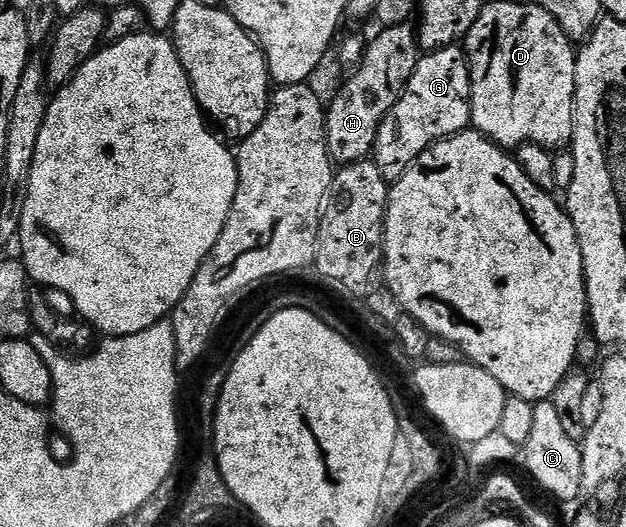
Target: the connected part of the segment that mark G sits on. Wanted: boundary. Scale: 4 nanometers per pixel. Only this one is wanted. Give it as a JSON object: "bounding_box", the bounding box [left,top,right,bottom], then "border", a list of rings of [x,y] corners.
{"bounding_box":[373,46,471,184],"border":[[[462,46],[443,47],[440,51],[429,51],[419,56],[419,64],[417,69],[413,69],[413,77],[409,77],[405,93],[397,101],[397,105],[393,105],[393,109],[385,117],[385,121],[381,125],[381,129],[377,133],[377,141],[375,142],[375,150],[373,152],[373,162],[381,169],[381,177],[387,179],[388,184],[397,182],[405,172],[412,167],[417,161],[417,157],[421,157],[421,153],[425,153],[425,149],[429,149],[434,143],[440,143],[442,139],[448,139],[454,135],[461,134],[462,131],[471,127],[471,60],[467,57],[467,52]]]}

